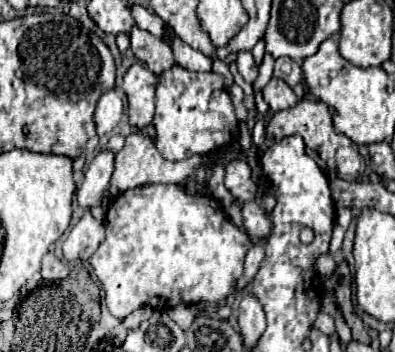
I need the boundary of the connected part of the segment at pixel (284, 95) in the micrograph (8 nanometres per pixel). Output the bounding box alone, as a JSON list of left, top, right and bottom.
[264,77,300,111]

